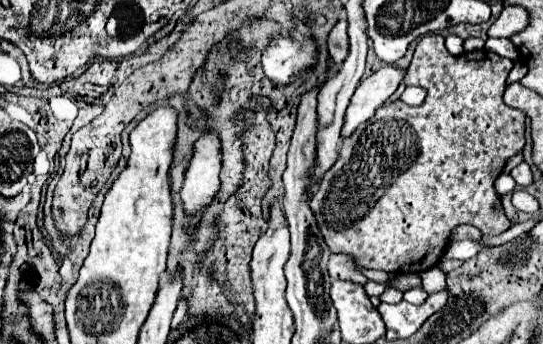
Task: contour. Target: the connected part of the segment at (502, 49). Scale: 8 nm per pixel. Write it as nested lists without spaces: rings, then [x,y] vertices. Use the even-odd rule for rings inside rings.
[[[488,37],[486,49],[498,53],[500,57],[508,57],[512,61],[516,61],[520,57],[518,55],[518,49],[514,47],[514,43],[510,43],[510,39],[494,39],[494,37]]]

